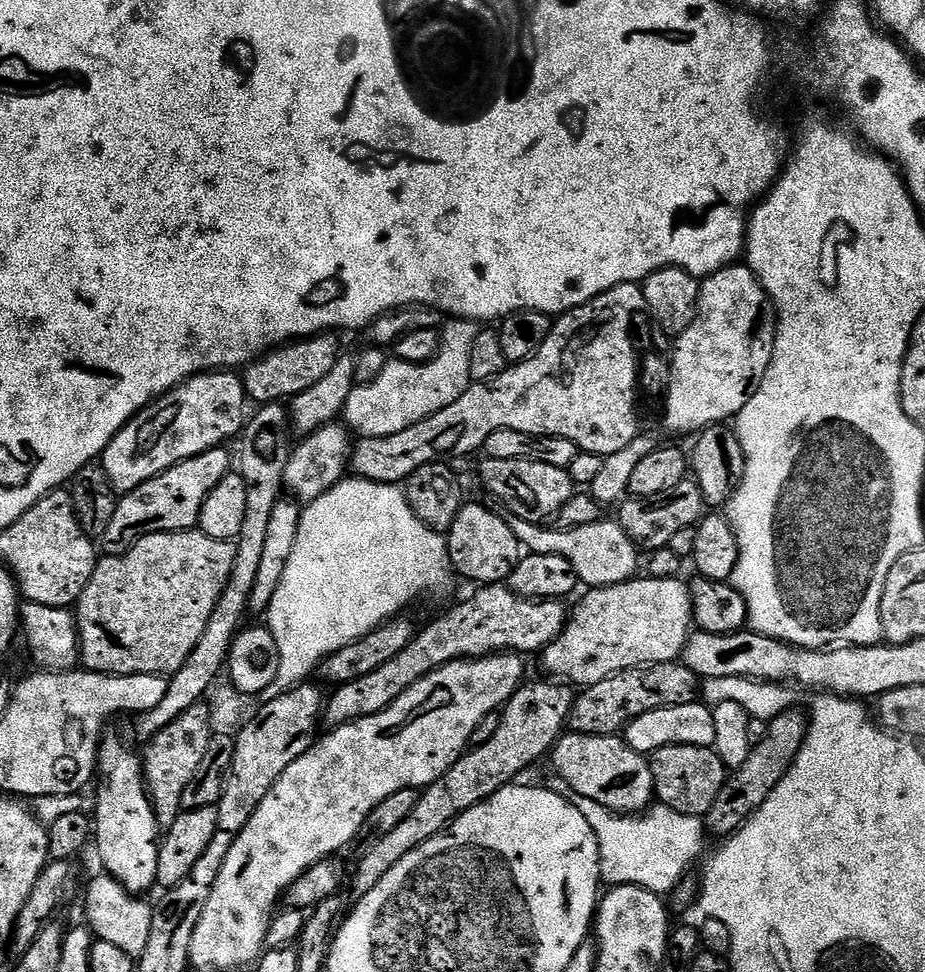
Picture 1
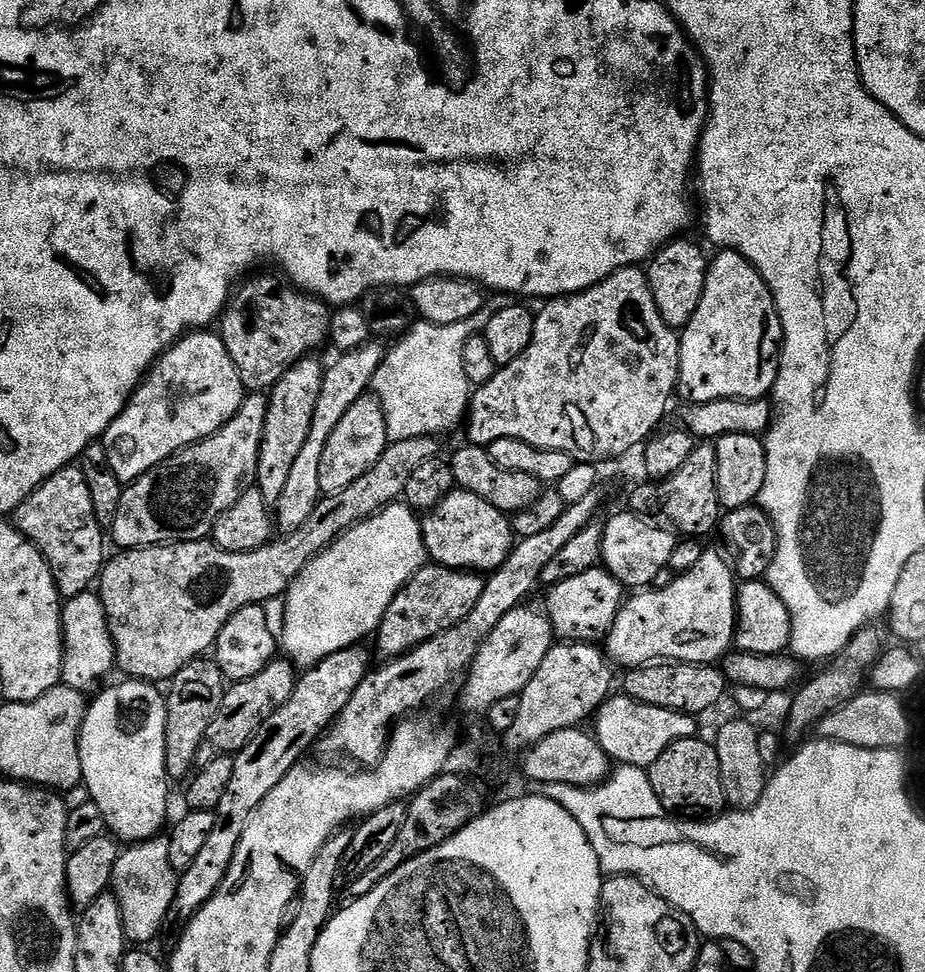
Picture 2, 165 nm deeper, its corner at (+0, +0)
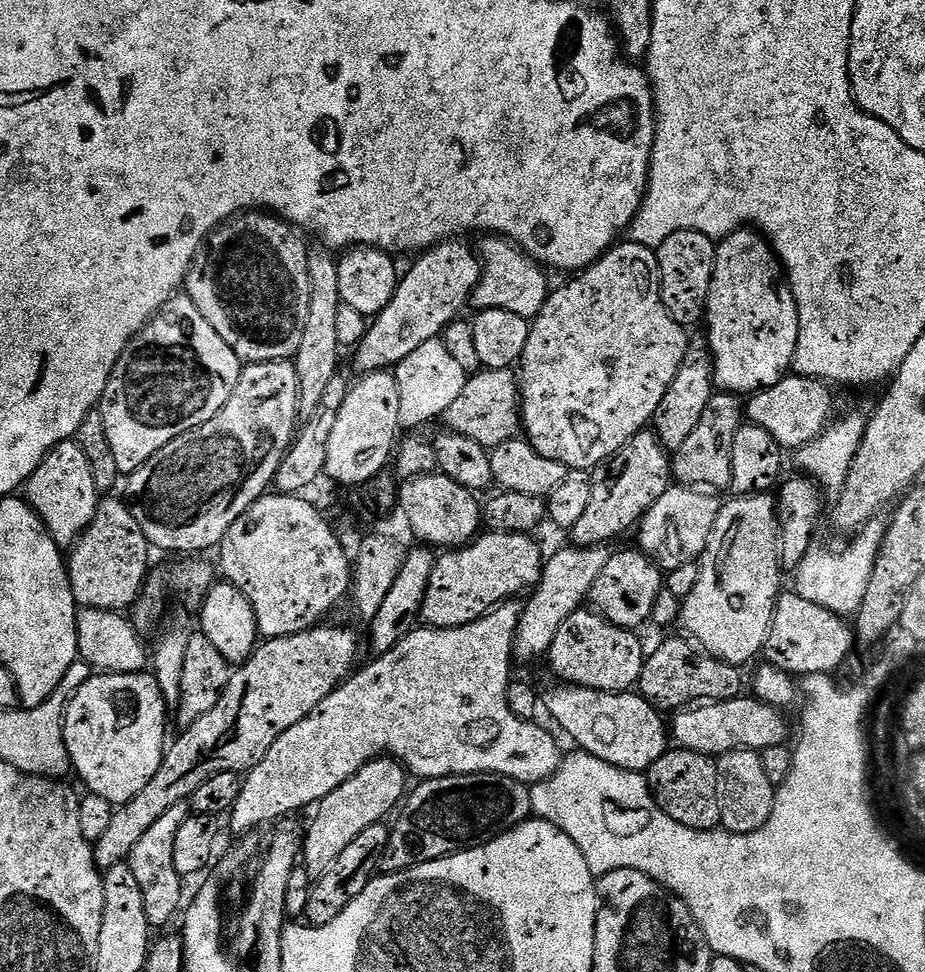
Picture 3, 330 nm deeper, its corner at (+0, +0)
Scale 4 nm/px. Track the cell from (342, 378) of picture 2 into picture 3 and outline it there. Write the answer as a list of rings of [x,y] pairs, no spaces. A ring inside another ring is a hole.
[[[449,238],[413,259],[416,261],[409,266],[408,273],[405,271],[400,277],[400,285],[394,290],[394,298],[390,298],[390,306],[386,306],[386,310],[379,312],[369,323],[362,342],[354,349],[357,373],[367,374],[395,369],[404,359],[409,358],[418,346],[423,346],[431,339],[439,337],[444,327],[457,319],[463,313],[460,311],[464,307],[466,309],[469,307],[472,292],[478,286],[482,275],[482,260],[477,249],[475,252],[470,245],[463,244],[464,242],[460,238]]]

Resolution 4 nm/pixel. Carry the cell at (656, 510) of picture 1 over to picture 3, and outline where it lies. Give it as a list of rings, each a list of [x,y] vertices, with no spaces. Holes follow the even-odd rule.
[[[714,394],[710,406],[702,413],[702,422],[686,438],[686,443],[677,452],[671,453],[672,479],[685,488],[716,490],[712,488],[732,487],[730,454],[734,451],[734,434],[738,434],[742,423],[742,400],[736,394]]]

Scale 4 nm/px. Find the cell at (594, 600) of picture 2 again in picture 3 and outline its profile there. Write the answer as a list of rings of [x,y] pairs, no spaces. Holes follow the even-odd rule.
[[[632,548],[625,552],[613,551],[609,555],[606,566],[602,566],[602,572],[598,574],[598,578],[594,578],[588,600],[591,607],[614,626],[640,630],[644,623],[647,625],[651,621],[654,601],[666,587],[666,576],[646,553]]]

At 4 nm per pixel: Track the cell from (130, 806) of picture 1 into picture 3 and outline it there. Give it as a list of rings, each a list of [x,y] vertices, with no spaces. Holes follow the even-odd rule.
[[[147,671],[92,675],[76,691],[64,715],[66,750],[72,759],[75,775],[80,775],[81,782],[85,784],[83,787],[94,794],[102,794],[102,798],[114,806],[128,804],[130,798],[135,798],[150,783],[150,778],[158,774],[158,766],[162,766],[166,751],[164,723],[167,720],[170,720],[169,705],[162,698],[156,677]]]

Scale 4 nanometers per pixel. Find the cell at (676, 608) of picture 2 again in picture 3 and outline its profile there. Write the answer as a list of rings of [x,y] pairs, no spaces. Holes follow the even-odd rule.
[[[771,495],[736,496],[732,501],[721,503],[720,513],[714,522],[710,542],[698,561],[700,573],[694,590],[683,597],[679,623],[689,637],[705,652],[717,656],[722,662],[745,666],[764,650],[764,643],[774,627],[778,601],[782,591],[780,572],[782,565],[778,555],[778,504]]]

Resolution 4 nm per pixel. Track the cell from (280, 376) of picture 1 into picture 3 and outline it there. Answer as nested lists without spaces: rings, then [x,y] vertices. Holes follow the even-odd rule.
[[[249,210],[224,221],[192,259],[192,269],[186,277],[186,295],[194,302],[198,314],[218,330],[218,338],[245,365],[292,360],[302,342],[306,313],[310,311],[310,248],[304,245],[303,238],[287,220],[263,210]]]

